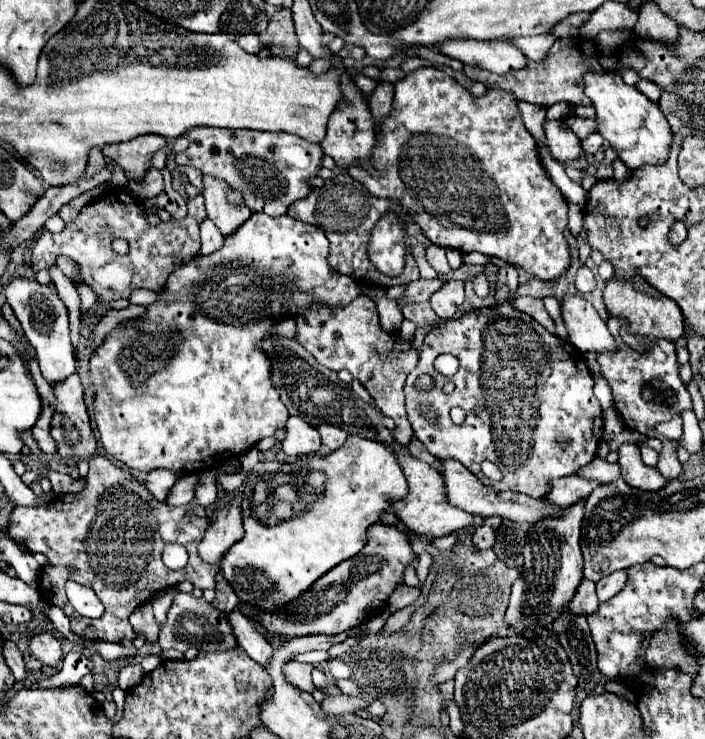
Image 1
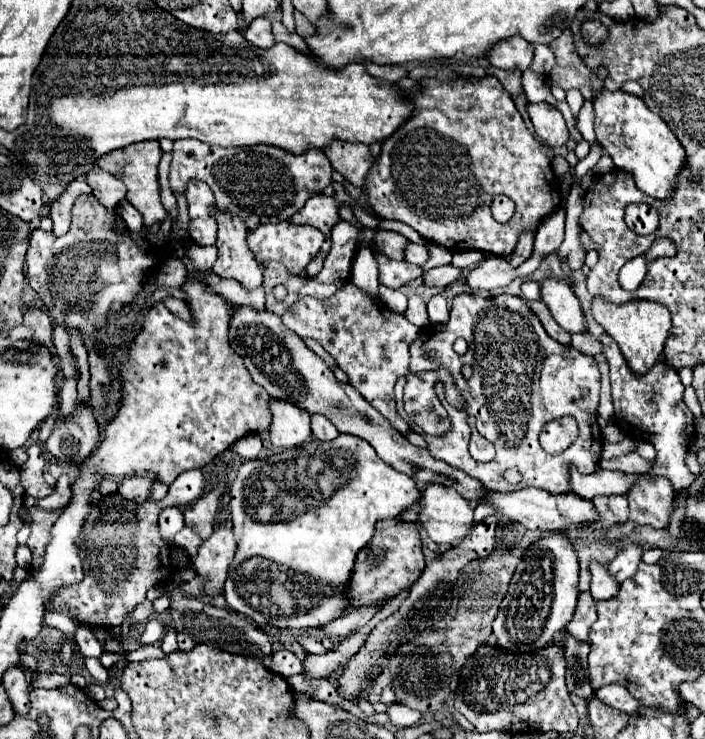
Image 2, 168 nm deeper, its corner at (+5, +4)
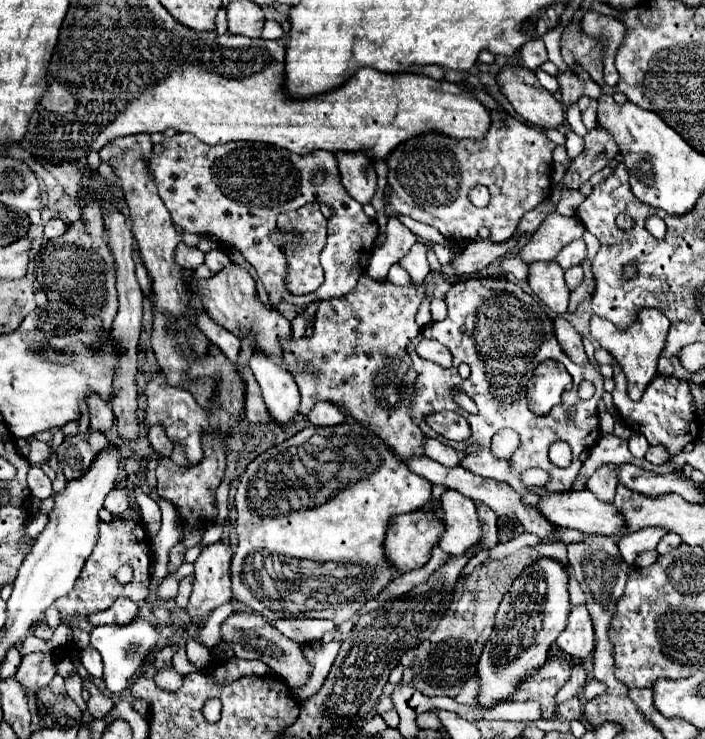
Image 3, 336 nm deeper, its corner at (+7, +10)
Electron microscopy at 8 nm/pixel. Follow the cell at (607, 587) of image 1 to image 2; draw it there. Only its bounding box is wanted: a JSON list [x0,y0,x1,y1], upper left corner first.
[609,546,649,584]

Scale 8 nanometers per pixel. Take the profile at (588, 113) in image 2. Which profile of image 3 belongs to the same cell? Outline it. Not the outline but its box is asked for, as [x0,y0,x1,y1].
[577,96,597,130]

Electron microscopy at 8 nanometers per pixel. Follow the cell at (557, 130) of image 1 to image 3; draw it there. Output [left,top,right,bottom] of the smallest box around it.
[497,64,565,130]

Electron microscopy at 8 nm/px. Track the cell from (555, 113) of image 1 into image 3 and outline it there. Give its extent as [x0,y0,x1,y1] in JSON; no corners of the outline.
[535,68,559,92]

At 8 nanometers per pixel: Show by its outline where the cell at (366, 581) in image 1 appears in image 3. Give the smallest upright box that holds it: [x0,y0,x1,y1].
[385,512,443,574]

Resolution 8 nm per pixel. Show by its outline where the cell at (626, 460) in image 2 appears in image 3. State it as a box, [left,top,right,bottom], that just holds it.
[645,446,669,464]

